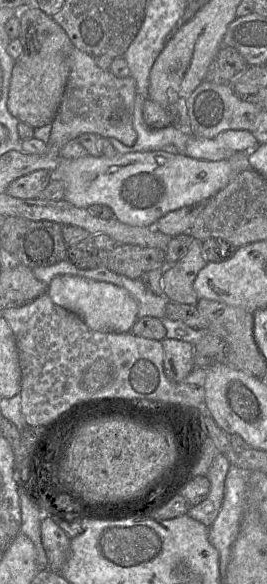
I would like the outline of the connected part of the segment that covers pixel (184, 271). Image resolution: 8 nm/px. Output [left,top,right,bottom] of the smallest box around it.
[162,241,208,305]

